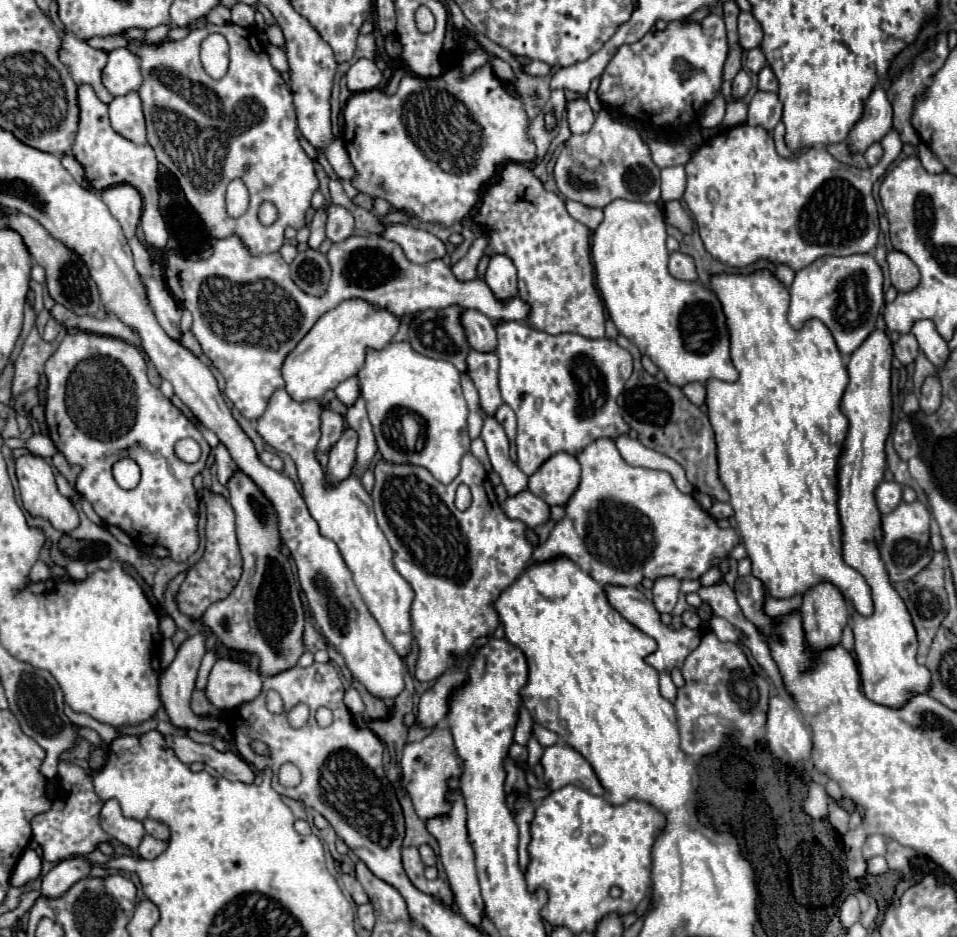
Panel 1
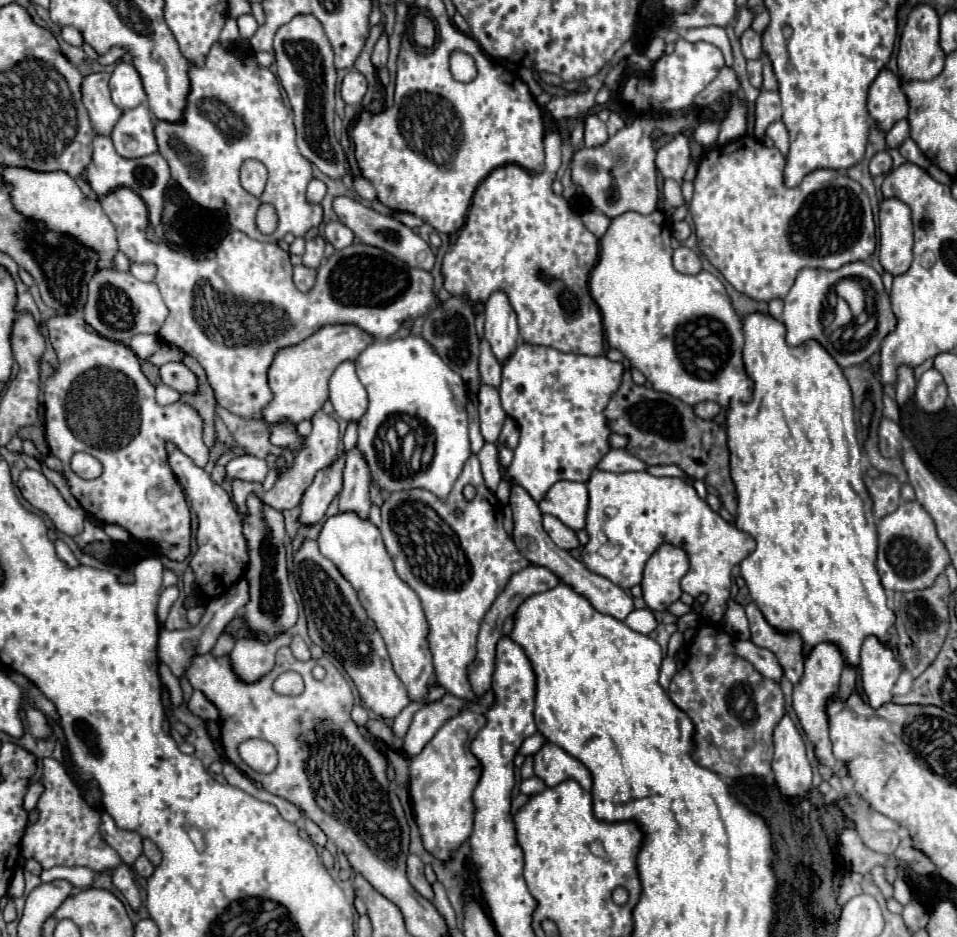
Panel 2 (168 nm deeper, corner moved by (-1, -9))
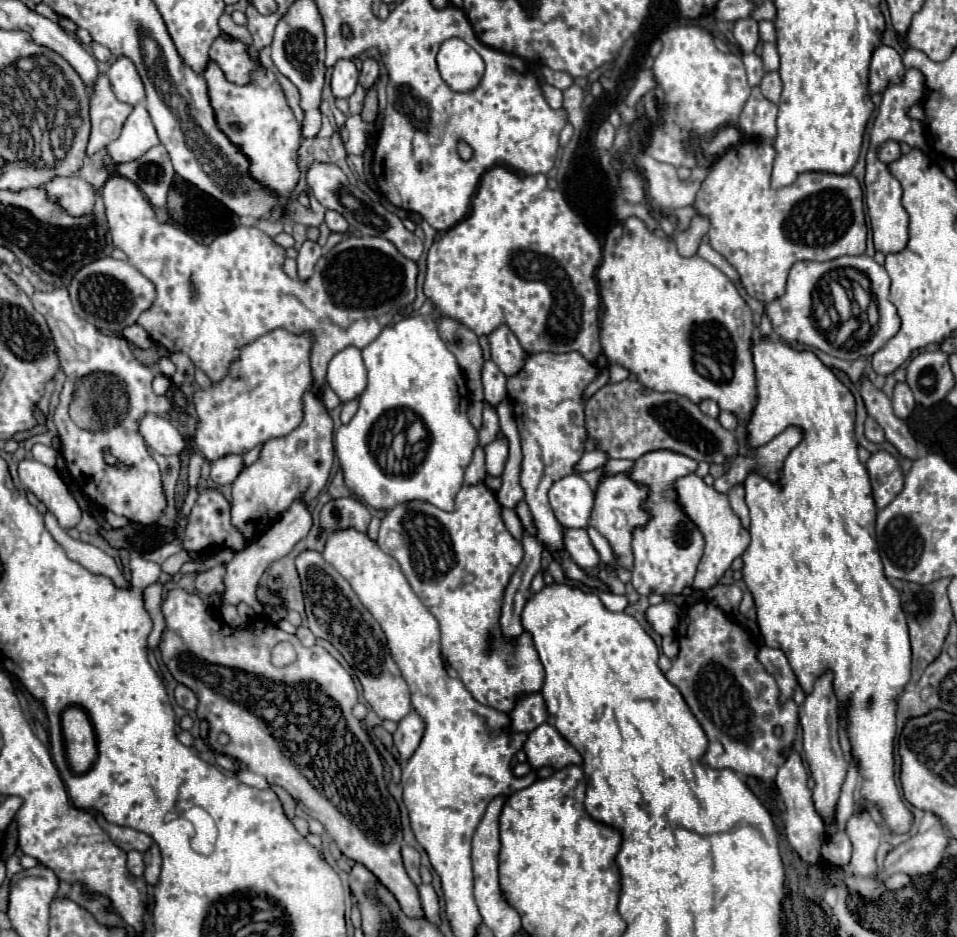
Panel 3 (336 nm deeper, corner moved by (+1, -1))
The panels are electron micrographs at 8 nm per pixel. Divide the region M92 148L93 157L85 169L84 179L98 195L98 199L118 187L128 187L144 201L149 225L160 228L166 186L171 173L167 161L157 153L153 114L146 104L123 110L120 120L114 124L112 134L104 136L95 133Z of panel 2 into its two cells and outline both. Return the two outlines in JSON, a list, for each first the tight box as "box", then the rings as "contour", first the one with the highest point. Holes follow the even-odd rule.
[{"box":[109,104,157,159],"contour":[[[146,104],[123,110],[109,137],[118,155],[126,159],[137,159],[157,152],[153,114]]]},{"box":[84,133,171,228],"contour":[[[95,133],[92,140],[93,157],[85,169],[84,179],[87,180],[98,199],[118,187],[128,187],[144,201],[149,216],[149,225],[154,228],[161,227],[162,209],[166,186],[171,179],[167,161],[160,153],[145,155],[137,159],[126,159],[118,155],[111,137]]]}]

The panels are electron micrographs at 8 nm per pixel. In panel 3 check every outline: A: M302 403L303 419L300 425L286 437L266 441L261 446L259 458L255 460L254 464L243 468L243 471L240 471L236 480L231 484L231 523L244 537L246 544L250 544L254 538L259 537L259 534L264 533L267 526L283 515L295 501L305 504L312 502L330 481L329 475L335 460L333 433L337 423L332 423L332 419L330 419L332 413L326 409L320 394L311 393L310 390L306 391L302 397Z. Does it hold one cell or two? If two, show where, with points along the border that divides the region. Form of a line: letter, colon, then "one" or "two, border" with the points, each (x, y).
A: one

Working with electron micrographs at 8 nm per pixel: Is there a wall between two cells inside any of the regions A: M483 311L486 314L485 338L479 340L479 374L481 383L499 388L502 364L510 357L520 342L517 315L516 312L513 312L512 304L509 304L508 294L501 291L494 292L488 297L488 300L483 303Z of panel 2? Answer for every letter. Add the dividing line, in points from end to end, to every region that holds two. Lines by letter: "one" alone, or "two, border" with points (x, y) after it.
A: two, border (485, 337), (491, 352), (501, 364)

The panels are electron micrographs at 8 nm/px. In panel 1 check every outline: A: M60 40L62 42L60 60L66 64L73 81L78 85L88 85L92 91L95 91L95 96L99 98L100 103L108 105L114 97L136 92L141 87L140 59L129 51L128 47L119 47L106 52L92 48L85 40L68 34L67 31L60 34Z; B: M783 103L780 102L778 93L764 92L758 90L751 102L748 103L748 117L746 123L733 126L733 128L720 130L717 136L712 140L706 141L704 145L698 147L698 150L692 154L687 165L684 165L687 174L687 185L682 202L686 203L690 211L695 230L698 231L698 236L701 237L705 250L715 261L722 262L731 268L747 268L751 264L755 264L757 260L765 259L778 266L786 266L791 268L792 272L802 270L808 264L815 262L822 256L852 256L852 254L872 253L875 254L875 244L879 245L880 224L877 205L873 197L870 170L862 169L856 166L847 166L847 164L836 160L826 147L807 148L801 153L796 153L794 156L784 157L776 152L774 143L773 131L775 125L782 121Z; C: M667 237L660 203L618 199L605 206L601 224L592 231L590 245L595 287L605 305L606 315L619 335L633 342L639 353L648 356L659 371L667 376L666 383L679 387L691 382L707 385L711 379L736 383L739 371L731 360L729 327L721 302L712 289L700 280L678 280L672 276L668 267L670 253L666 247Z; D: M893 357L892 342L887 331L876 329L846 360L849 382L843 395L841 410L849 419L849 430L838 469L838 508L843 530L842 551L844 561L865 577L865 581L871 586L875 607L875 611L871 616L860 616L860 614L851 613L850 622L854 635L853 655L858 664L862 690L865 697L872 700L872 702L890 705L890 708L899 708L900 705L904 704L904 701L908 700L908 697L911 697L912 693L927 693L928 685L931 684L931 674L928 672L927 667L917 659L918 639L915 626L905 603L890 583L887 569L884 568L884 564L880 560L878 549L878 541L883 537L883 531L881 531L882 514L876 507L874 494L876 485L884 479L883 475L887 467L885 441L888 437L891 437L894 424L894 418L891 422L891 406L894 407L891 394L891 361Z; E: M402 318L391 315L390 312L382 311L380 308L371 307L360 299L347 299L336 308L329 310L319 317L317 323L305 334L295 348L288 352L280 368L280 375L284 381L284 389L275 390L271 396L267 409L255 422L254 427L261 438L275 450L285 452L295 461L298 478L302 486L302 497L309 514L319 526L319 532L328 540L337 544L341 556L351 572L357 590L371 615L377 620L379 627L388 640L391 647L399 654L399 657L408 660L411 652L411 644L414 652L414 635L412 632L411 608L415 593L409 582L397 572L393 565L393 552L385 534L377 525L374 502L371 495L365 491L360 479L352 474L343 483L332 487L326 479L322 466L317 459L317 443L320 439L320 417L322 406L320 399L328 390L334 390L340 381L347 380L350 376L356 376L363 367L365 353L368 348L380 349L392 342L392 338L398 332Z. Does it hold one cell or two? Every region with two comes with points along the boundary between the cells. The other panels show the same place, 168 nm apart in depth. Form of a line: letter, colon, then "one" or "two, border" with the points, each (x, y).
A: two, border (108, 52), (107, 61), (101, 71), (101, 82), (114, 96)
B: two, border (746, 124), (762, 127), (772, 134)
C: one
D: one
E: two, border (283, 390), (297, 402), (305, 402), (310, 399), (317, 399), (319, 401)

